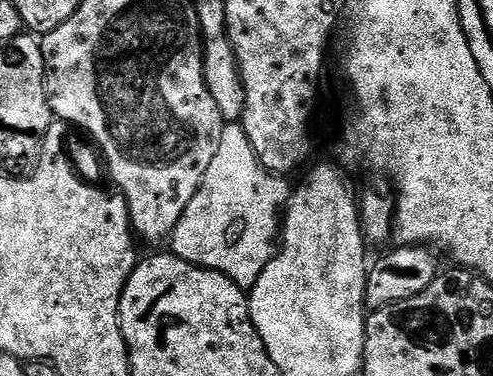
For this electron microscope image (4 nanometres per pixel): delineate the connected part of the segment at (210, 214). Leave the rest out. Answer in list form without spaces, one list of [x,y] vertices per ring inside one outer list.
[[[226,126],[223,141],[219,141],[219,153],[211,161],[211,169],[201,182],[201,188],[191,197],[191,205],[183,213],[179,225],[171,236],[172,254],[196,267],[209,267],[222,271],[229,280],[242,289],[251,289],[259,281],[259,273],[267,269],[279,247],[279,232],[283,222],[283,208],[291,198],[291,191],[285,188],[286,180],[274,175],[259,161],[251,141],[245,135],[244,126]]]

